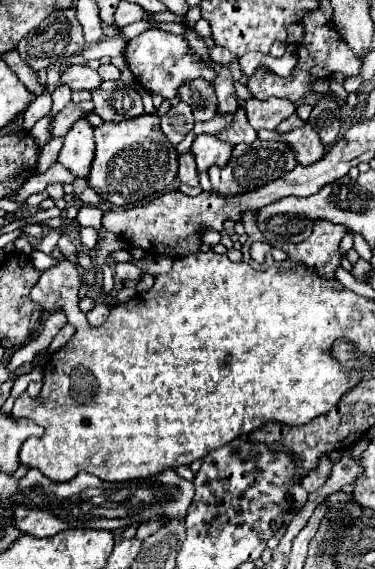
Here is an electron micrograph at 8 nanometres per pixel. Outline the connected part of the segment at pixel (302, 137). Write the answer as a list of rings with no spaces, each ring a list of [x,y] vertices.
[[[309,124],[303,126],[303,128],[297,128],[293,132],[287,132],[287,134],[281,134],[281,132],[275,132],[275,130],[261,130],[257,134],[259,134],[261,140],[287,144],[295,154],[295,160],[303,166],[313,164],[313,162],[317,162],[325,156],[325,146],[319,140],[317,132]]]

